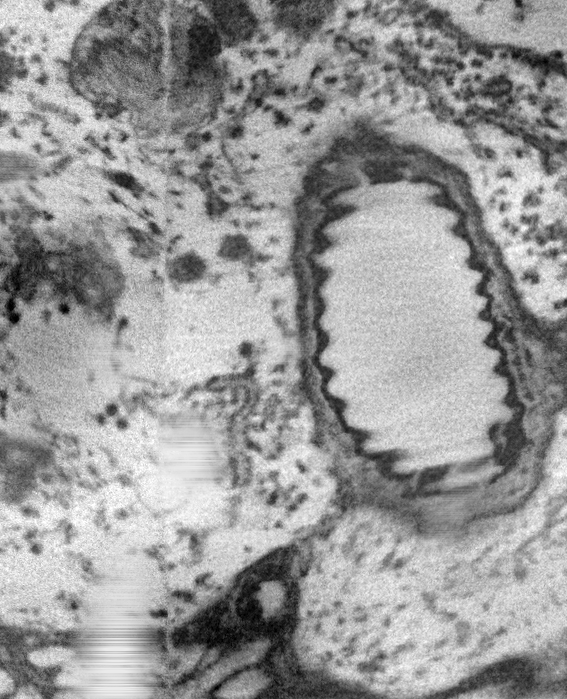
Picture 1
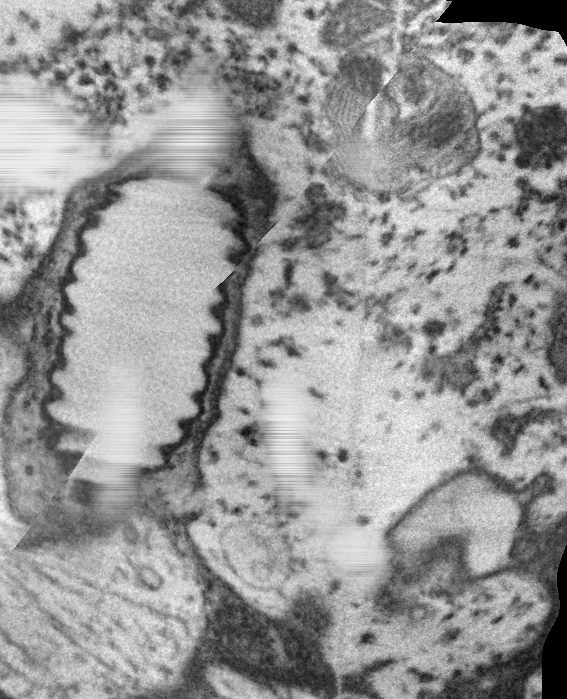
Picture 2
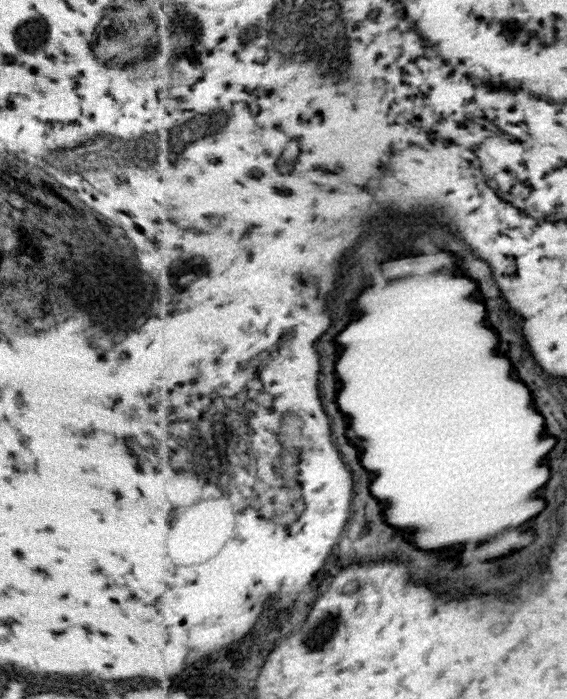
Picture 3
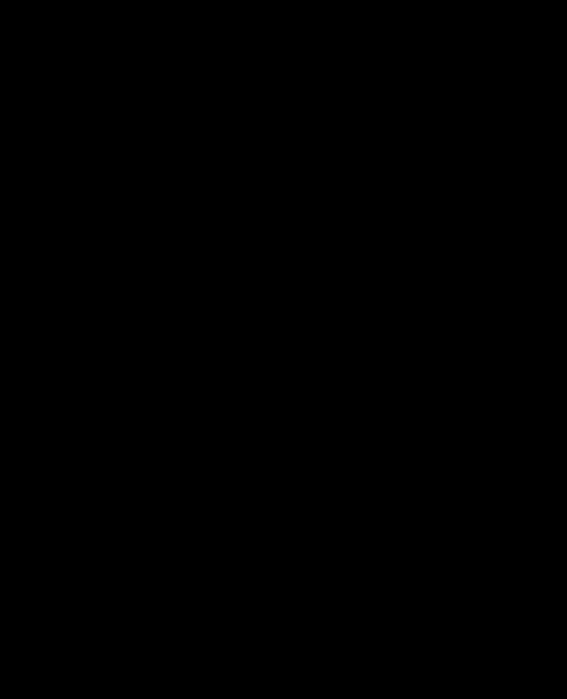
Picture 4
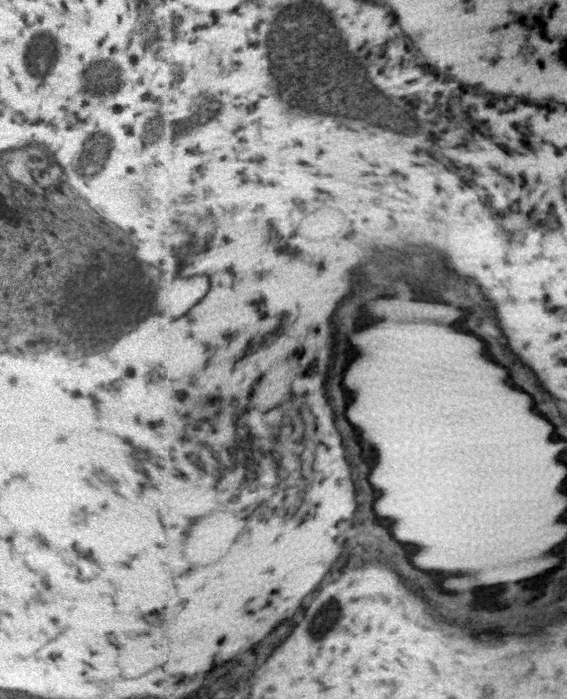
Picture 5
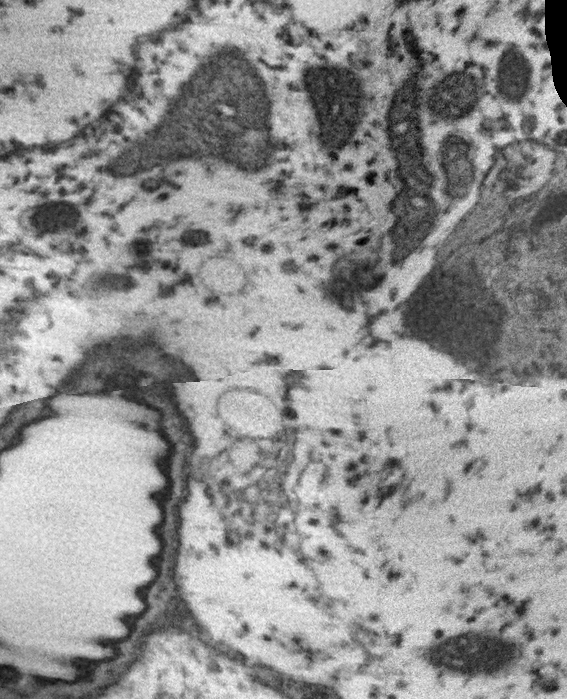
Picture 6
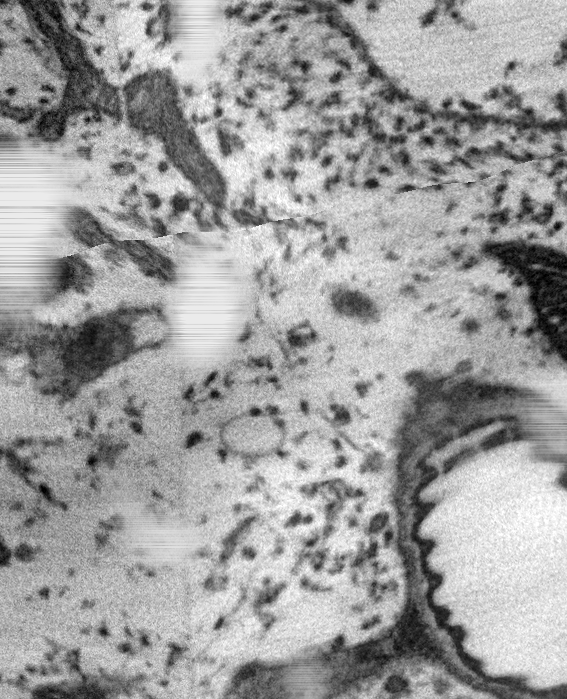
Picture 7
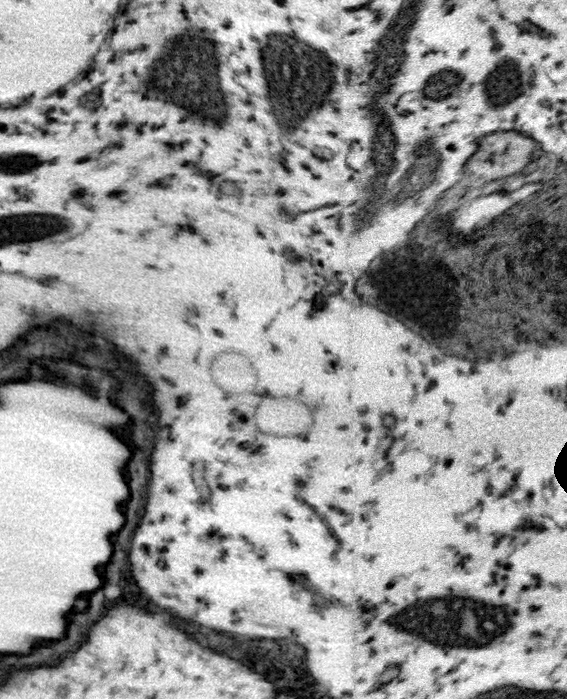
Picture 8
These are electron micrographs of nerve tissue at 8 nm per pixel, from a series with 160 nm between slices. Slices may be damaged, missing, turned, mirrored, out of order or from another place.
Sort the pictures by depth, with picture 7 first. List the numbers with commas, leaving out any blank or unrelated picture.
7, 8, 6, 5, 3, 1, 2

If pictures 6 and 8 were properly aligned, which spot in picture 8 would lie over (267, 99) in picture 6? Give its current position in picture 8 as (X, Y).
(227, 54)

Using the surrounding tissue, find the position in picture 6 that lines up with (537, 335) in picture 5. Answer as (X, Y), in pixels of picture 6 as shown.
(24, 367)

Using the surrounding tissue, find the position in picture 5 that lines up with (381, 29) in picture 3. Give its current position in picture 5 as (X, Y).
(375, 36)

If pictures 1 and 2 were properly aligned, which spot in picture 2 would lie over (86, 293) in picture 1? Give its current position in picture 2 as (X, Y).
(439, 363)

